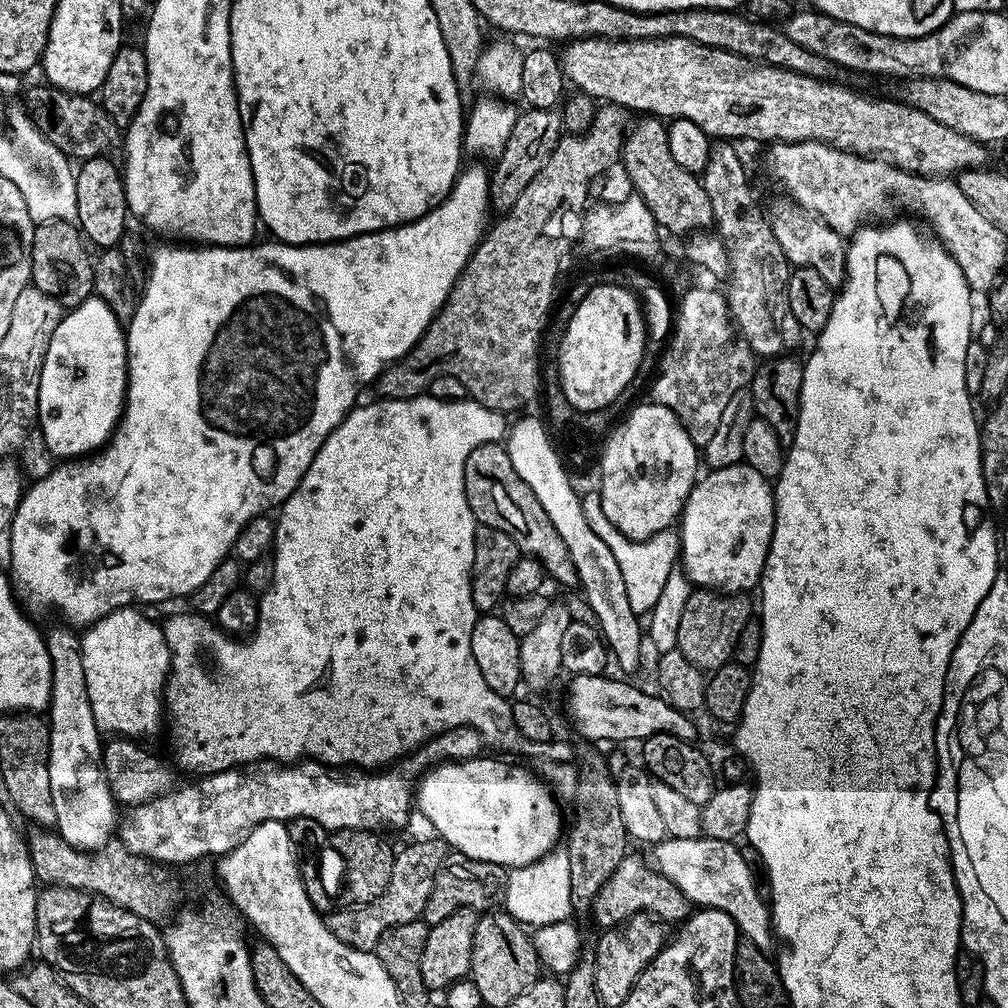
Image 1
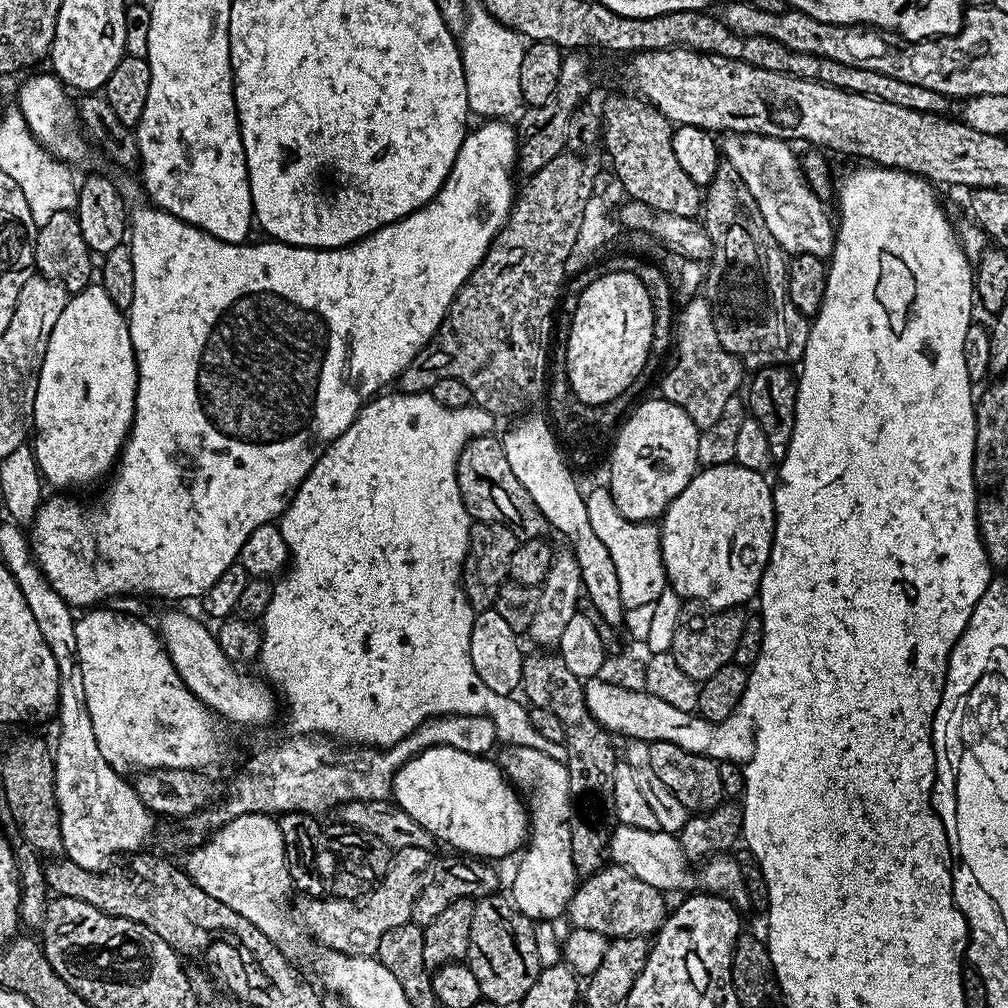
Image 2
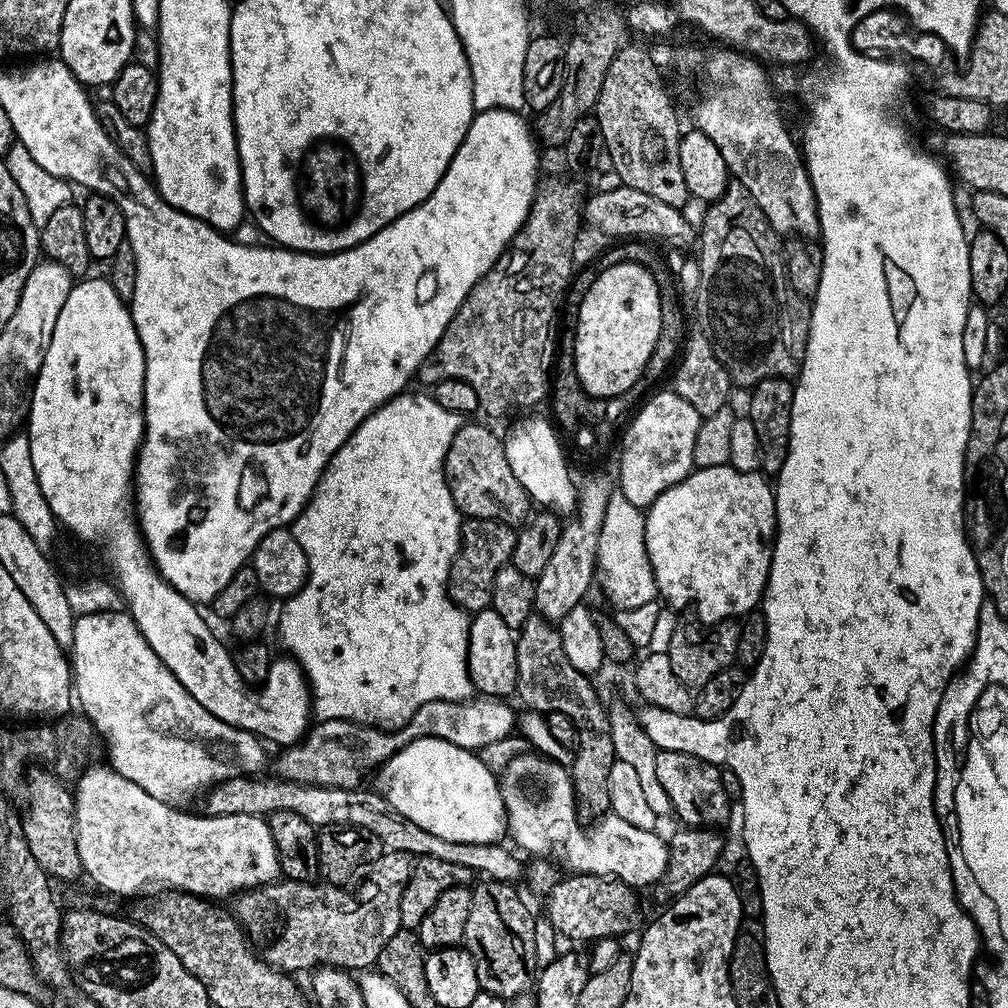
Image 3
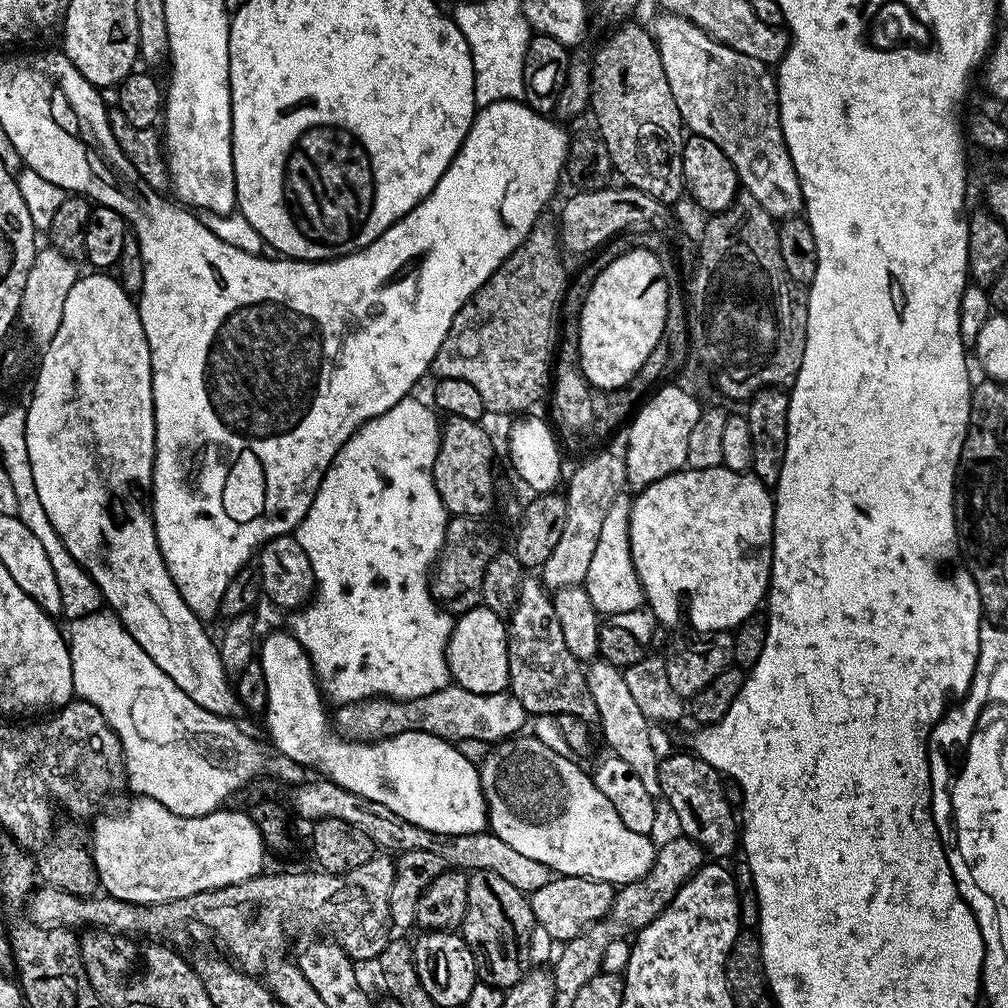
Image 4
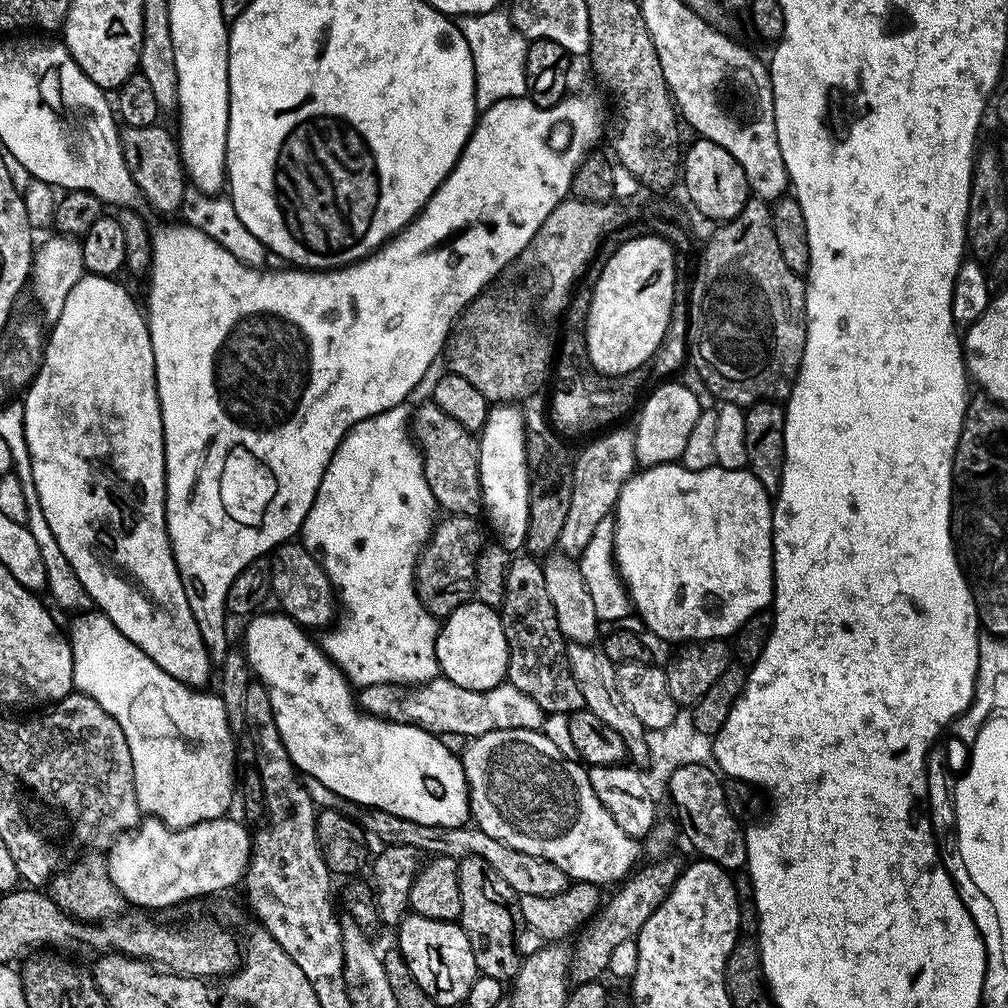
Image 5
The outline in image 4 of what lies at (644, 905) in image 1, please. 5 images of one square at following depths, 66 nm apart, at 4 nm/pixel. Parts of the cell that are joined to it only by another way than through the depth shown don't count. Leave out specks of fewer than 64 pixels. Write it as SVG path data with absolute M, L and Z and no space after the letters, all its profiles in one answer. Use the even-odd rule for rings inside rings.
M557 875L542 890L530 894L532 913L536 924L552 940L567 942L573 940L579 932L589 928L594 922L604 919L614 902L617 889L601 880L591 880L585 876Z

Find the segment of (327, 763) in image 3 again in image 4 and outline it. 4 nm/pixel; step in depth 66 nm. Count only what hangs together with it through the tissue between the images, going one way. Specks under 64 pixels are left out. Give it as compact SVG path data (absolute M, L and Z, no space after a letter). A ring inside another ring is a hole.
M449 686L434 694L426 694L413 700L389 700L387 696L371 696L369 700L359 700L357 704L342 704L335 709L334 724L345 737L359 738L364 742L372 742L385 736L397 736L400 732L429 732L449 742L460 740L507 740L525 731L529 723L529 709L511 691L505 690L498 694L474 694L459 686Z

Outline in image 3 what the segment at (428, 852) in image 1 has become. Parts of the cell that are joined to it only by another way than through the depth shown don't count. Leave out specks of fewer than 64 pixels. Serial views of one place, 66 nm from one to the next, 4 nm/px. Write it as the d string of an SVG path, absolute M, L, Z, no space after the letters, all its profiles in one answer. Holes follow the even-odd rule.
M385 851L383 856L376 859L376 863L371 868L367 869L366 877L368 881L361 886L356 892L356 900L350 893L339 884L330 884L327 882L309 882L306 880L289 880L287 878L277 879L270 884L262 884L259 888L247 889L246 896L252 900L260 900L260 908L255 908L254 905L248 904L244 908L244 916L242 915L242 924L249 933L264 931L272 941L265 946L262 951L263 959L271 968L279 968L281 972L296 974L299 968L312 968L315 964L337 964L340 968L364 968L360 970L368 970L373 967L375 960L379 961L382 957L382 946L386 946L386 942L390 942L390 938L394 938L394 934L401 931L402 925L400 922L400 903L402 902L402 890L406 886L406 882L412 873L413 857L406 852L390 852Z

